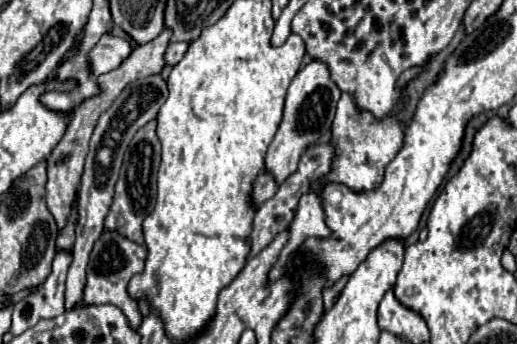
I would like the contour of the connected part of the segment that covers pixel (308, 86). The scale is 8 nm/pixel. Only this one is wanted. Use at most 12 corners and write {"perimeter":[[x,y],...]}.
{"perimeter":[[324,62],[294,76],[266,170],[282,184],[330,138],[340,90]]}

